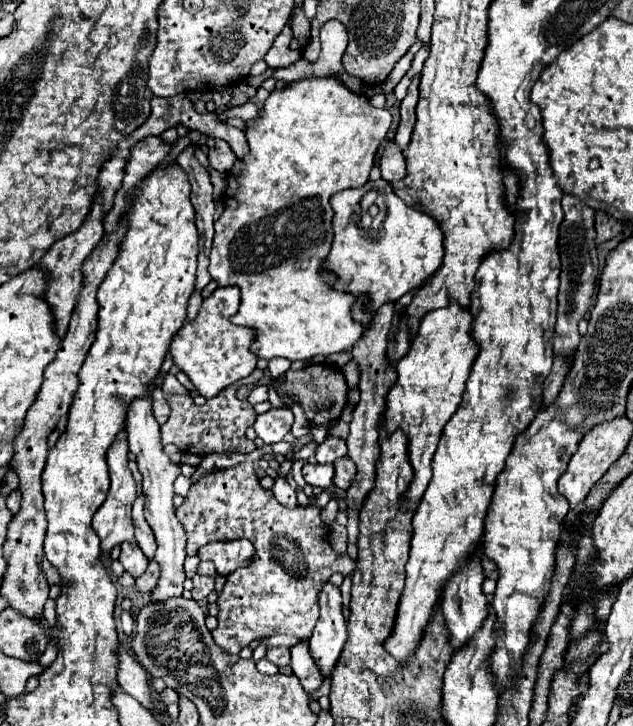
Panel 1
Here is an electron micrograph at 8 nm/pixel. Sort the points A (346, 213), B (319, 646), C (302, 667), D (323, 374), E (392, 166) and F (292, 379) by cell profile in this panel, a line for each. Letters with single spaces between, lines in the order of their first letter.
A
B
C
D F
E

